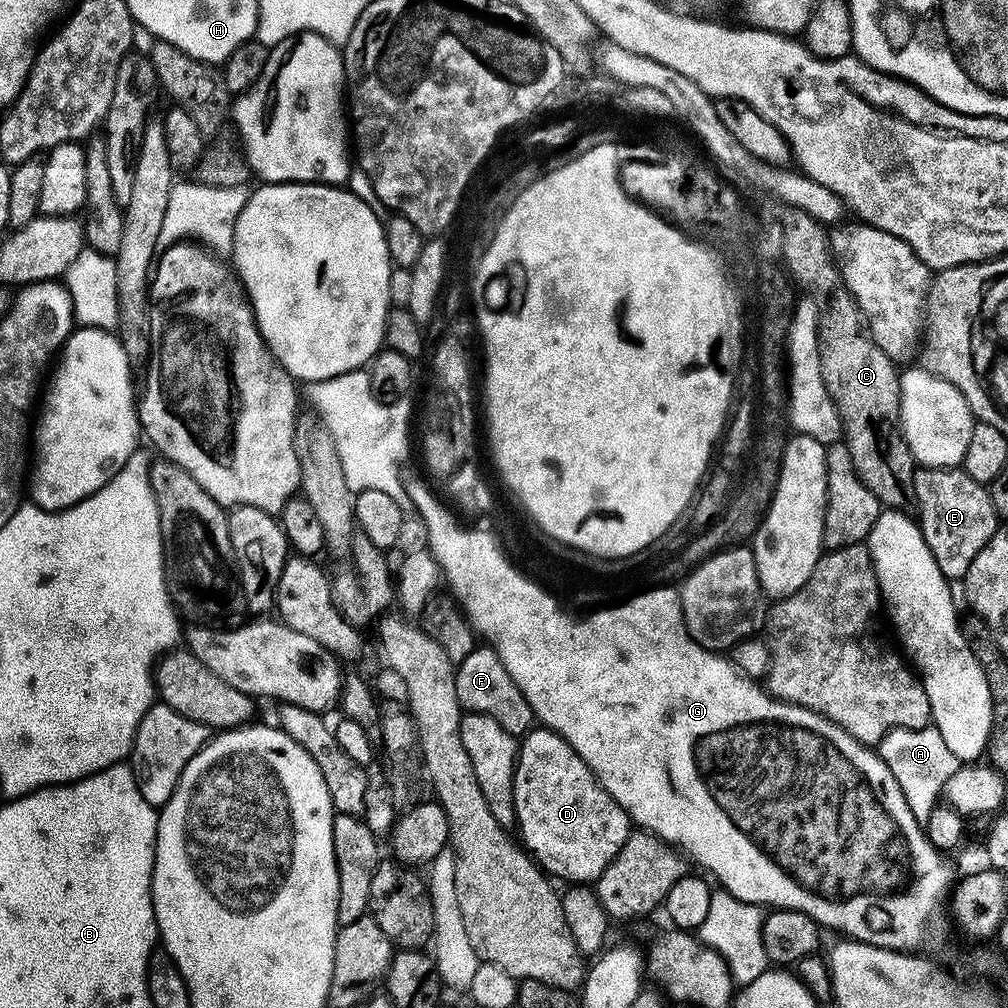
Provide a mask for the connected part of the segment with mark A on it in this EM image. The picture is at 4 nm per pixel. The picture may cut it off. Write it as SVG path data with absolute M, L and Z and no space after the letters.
M932 724L924 728L892 728L877 744L876 751L894 776L911 813L923 826L937 805L945 782L959 768L957 756L952 754L941 732Z

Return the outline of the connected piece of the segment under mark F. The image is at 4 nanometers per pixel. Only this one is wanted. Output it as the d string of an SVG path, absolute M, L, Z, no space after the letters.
M478 646L465 660L456 665L456 689L458 702L465 713L486 714L502 726L510 735L523 738L534 727L532 706L518 688L510 670L506 668L499 653L491 646Z

